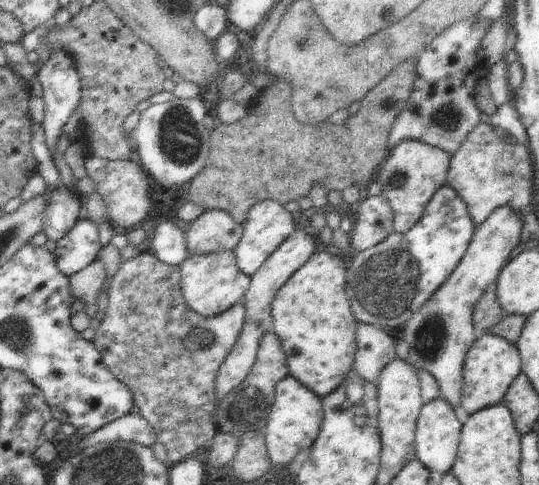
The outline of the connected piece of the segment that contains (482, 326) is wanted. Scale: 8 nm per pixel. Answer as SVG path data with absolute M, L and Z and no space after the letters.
M494 286L487 289L486 293L475 305L472 323L476 338L481 338L491 330L491 327L505 320L508 314L502 309Z

